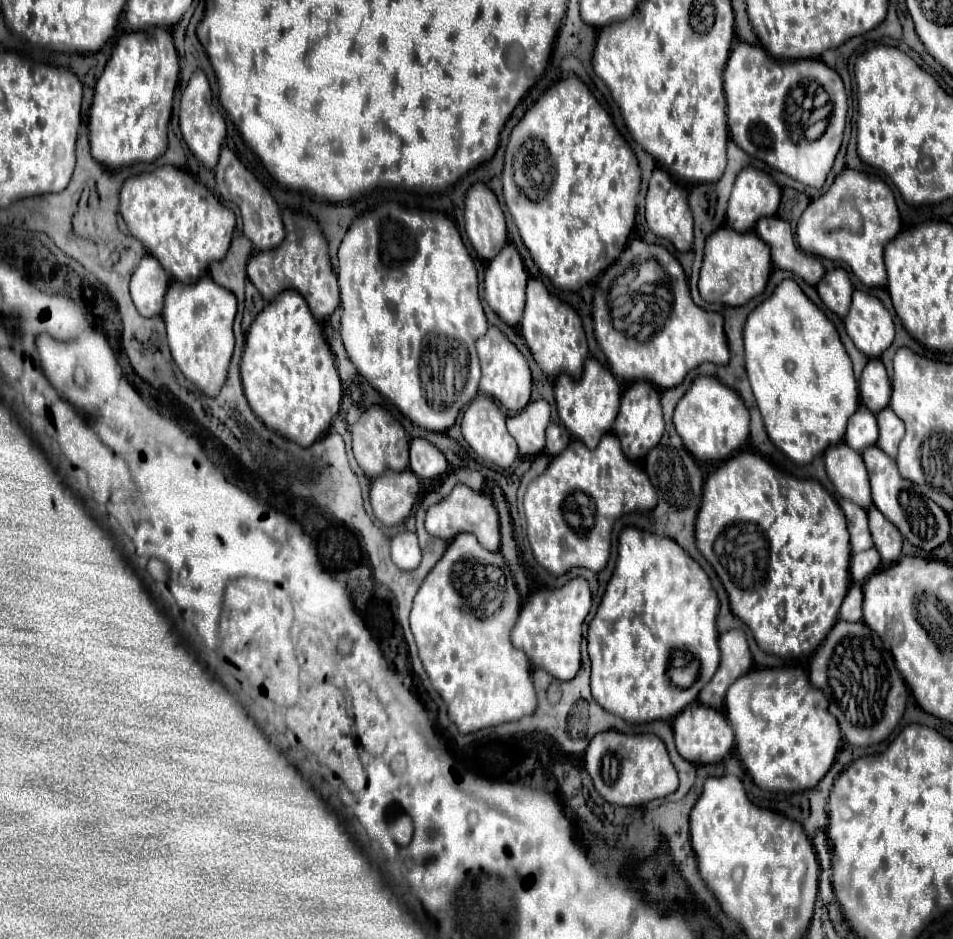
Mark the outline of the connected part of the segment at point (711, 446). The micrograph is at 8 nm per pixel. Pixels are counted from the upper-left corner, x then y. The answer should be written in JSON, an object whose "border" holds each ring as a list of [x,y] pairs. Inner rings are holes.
{"border":[[[696,377],[674,411],[674,425],[684,447],[698,461],[722,461],[734,455],[748,441],[748,409],[740,395],[714,377]]]}

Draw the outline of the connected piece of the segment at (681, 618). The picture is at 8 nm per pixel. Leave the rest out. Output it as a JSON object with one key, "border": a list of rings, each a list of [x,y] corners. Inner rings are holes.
{"border":[[[626,527],[620,535],[614,575],[606,587],[596,617],[588,627],[588,653],[592,661],[590,689],[594,701],[626,723],[652,723],[674,717],[678,711],[682,711],[682,707],[690,705],[698,697],[698,691],[718,669],[716,613],[718,597],[710,587],[708,575],[690,555],[686,555],[682,547],[678,547],[678,543],[660,535],[638,531],[634,527]],[[676,649],[690,651],[700,663],[698,679],[688,689],[674,687],[668,677],[668,667]]]}

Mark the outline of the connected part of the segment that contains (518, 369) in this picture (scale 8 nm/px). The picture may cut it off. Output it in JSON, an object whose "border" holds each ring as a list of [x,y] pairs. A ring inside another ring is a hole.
{"border":[[[494,325],[488,327],[486,335],[482,335],[476,341],[478,347],[478,357],[482,365],[482,379],[480,379],[480,391],[488,393],[494,397],[500,405],[504,405],[510,413],[518,413],[526,407],[530,401],[530,387],[532,387],[532,377],[528,363],[524,361],[522,353],[508,341],[508,337]]]}

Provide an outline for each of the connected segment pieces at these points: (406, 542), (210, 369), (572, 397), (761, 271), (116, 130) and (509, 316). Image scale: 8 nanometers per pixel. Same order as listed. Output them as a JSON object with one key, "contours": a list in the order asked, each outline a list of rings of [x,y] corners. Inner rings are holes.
{"contours":[[[[404,531],[392,539],[392,561],[402,571],[412,571],[420,565],[422,553],[414,533]]],[[[208,275],[200,277],[192,285],[172,283],[166,291],[162,319],[168,331],[168,343],[172,359],[182,375],[192,381],[204,395],[216,397],[224,387],[234,351],[232,323],[236,317],[236,295],[224,287],[218,287]]],[[[594,357],[586,361],[586,371],[580,379],[570,379],[568,375],[560,375],[554,381],[554,397],[556,397],[556,409],[560,421],[566,425],[566,429],[586,443],[590,451],[598,445],[600,437],[612,431],[614,419],[618,415],[618,403],[620,403],[620,387],[616,377],[604,369]]],[[[720,227],[718,231],[714,231],[714,235],[710,235],[710,239],[706,239],[698,289],[702,299],[708,303],[740,307],[764,291],[770,271],[770,247],[766,247],[766,243],[758,239],[758,235],[754,235],[752,231],[738,233],[732,227]]],[[[164,27],[132,31],[118,39],[100,79],[88,115],[90,153],[110,173],[134,163],[150,163],[164,155],[174,89],[178,85],[178,53]]],[[[506,245],[486,267],[484,299],[492,311],[510,327],[522,319],[526,303],[528,273],[514,245]]]]}

